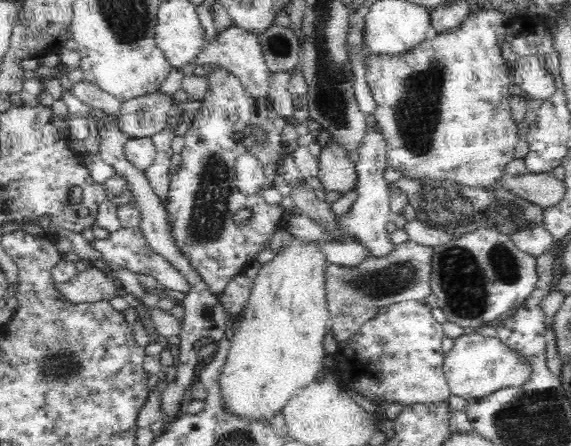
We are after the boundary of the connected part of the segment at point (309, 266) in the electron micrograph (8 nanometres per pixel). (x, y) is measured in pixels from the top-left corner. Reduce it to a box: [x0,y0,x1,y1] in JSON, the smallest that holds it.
[217,239,331,424]

